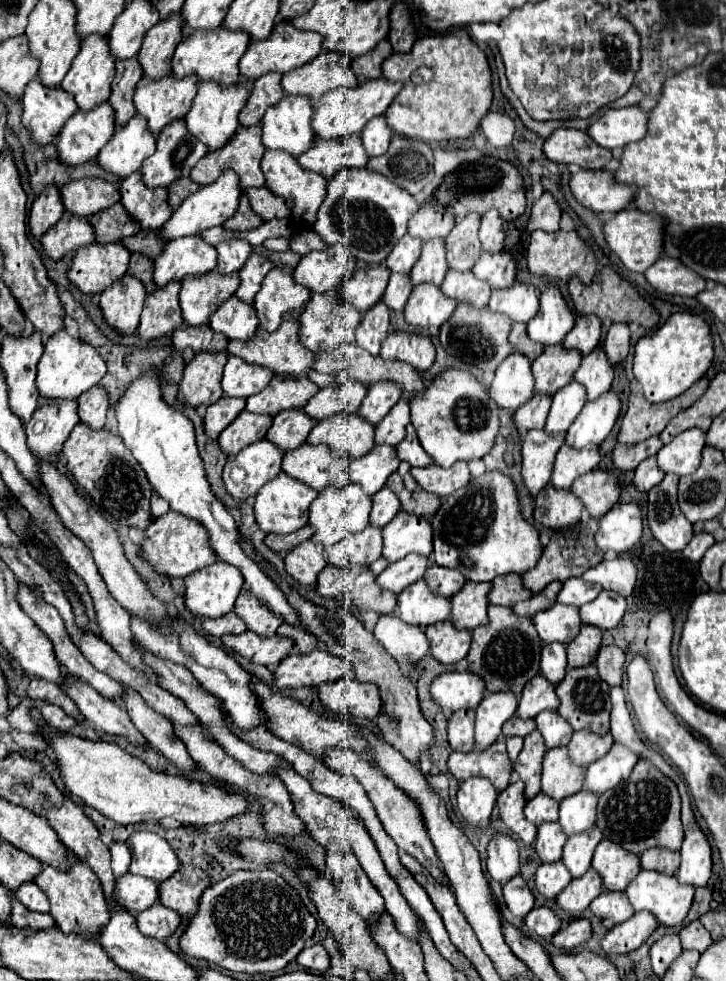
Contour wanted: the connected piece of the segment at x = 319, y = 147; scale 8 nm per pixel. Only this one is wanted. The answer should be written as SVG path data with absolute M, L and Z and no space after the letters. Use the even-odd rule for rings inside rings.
M352 135L352 139L340 139L340 143L324 143L316 139L308 153L300 155L300 167L312 173L322 175L324 179L336 177L344 167L362 169L368 163L368 155L360 143L360 137Z

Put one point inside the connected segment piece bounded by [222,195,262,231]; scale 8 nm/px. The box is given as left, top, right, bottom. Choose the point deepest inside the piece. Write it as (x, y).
(243, 220)

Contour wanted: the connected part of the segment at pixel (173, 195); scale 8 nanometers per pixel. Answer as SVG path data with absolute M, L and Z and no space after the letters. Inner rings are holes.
M180 179L176 183L172 183L172 187L168 187L168 205L172 209L180 207L180 203L194 191L198 191L200 187L196 183L192 183L192 179Z

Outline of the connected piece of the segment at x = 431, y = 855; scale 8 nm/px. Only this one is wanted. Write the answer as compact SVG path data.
M330 751L326 757L326 765L340 773L354 773L358 783L364 787L368 799L372 801L384 831L398 843L398 849L404 849L408 855L414 855L436 879L446 883L446 877L440 869L440 861L436 857L432 841L428 839L428 833L424 831L424 823L420 823L420 815L416 815L416 803L412 803L412 799L408 799L402 791L396 791L396 785L384 773L364 763L364 759L360 759L354 751Z

